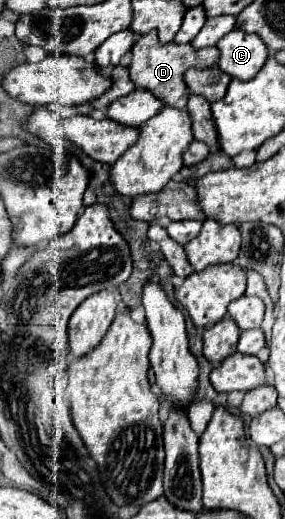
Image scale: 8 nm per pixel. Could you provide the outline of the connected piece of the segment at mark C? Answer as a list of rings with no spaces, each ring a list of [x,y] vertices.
[[[232,30],[216,46],[220,50],[218,68],[238,80],[252,80],[268,60],[262,38],[242,30]]]

